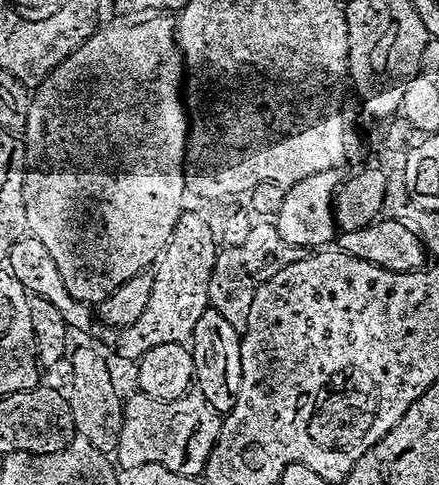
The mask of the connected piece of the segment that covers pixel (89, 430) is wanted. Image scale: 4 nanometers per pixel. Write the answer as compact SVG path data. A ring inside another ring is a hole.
M79 345L70 350L71 389L69 400L73 411L73 423L76 434L86 444L91 445L96 453L114 454L117 443L121 439L121 423L123 422L124 398L115 390L115 381L111 378L111 369L107 361L95 349L87 345Z

